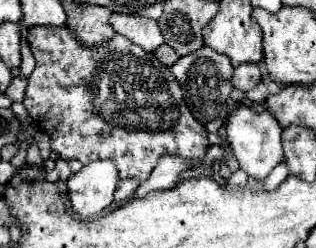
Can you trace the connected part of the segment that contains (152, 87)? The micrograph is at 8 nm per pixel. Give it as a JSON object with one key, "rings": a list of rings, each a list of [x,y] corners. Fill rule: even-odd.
{"rings":[[[68,25],[30,27],[28,43],[36,59],[36,69],[28,77],[22,103],[32,119],[42,119],[44,129],[50,133],[52,149],[60,157],[78,159],[82,165],[98,159],[112,159],[122,179],[136,177],[138,181],[148,179],[162,155],[182,155],[186,159],[204,157],[208,147],[206,129],[192,117],[170,67],[164,67],[154,53],[144,51],[140,45],[134,45],[118,33],[102,45],[84,47]]]}

